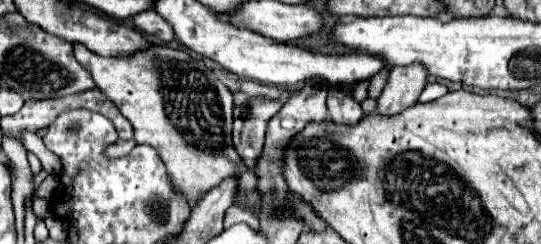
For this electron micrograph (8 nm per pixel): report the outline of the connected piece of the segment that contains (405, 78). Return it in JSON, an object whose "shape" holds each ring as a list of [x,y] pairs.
{"shape":[[[394,66],[388,76],[386,90],[378,98],[378,114],[392,116],[414,104],[428,84],[426,66]]]}

